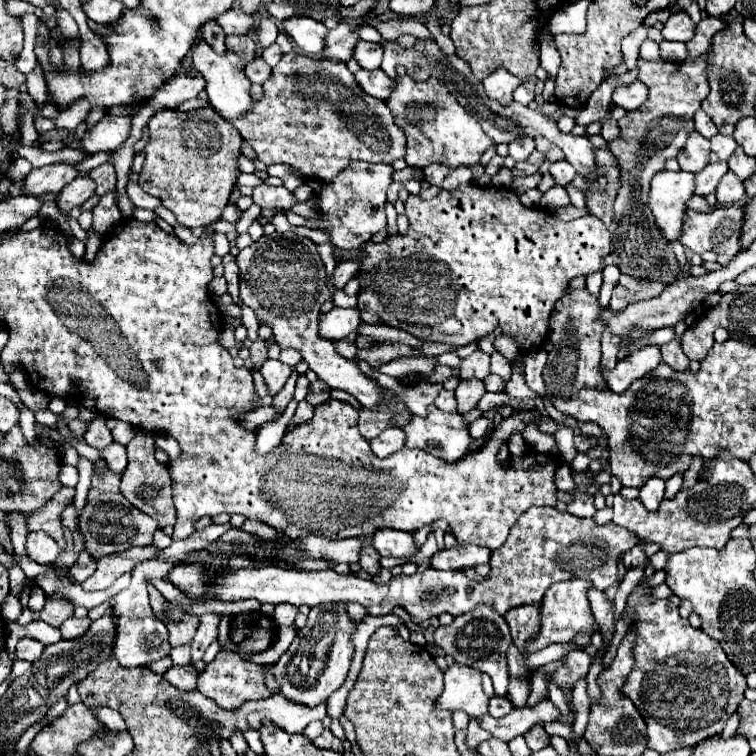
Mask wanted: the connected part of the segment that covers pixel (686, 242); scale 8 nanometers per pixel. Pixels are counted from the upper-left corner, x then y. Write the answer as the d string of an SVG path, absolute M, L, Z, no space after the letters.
M728 205L720 207L712 213L696 213L688 217L684 223L684 239L682 245L688 247L692 253L738 253L738 237L744 219L744 205Z

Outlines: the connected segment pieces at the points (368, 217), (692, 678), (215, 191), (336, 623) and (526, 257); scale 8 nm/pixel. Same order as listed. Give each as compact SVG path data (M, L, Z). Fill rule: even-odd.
M356 161L348 171L342 171L338 179L332 183L324 183L324 189L318 193L320 197L320 213L324 221L307 220L292 211L285 215L291 225L304 227L320 227L330 233L332 245L340 249L356 249L372 239L372 235L386 229L386 191L392 183L392 165L386 163L366 163Z
M636 587L626 609L636 611L636 667L624 685L624 693L636 703L648 723L648 747L658 753L696 745L718 735L738 703L744 699L746 675L726 657L720 643L702 629L694 629L678 615L678 607L664 601L646 601L650 589Z
M212 107L194 109L188 113L178 113L174 109L160 111L150 119L148 129L150 129L150 141L144 149L146 161L138 179L140 187L148 195L160 197L162 205L170 209L184 227L198 227L198 225L208 227L216 223L222 217L222 211L228 205L230 193L236 187L236 181L240 177L240 169L238 169L238 159L242 155L240 133L224 117L214 113Z
M332 603L316 607L314 611L316 613L308 615L306 627L298 631L290 649L274 665L274 679L280 685L280 693L286 699L306 707L324 703L344 683L354 655L354 645L350 641L352 621L348 619L344 605Z
M464 183L460 185L456 191L440 191L436 197L422 199L420 195L410 195L406 201L406 217L408 217L408 233L396 235L392 237L388 243L368 243L366 245L366 253L362 255L364 259L364 267L360 269L360 293L358 293L358 307L360 309L370 309L374 313L378 313L388 325L392 327L400 327L404 331L410 331L412 335L426 339L426 341L438 341L438 343L452 343L452 345L468 345L488 333L492 333L494 327L502 327L504 335L514 337L516 345L520 347L520 351L530 351L532 347L538 347L546 341L548 335L548 325L550 325L550 315L554 311L556 301L568 291L568 283L570 279L578 277L578 275L588 275L594 271L602 271L604 269L604 257L610 255L610 243L612 243L612 235L610 231L604 227L604 223L594 217L594 215L584 215L580 219L574 219L572 223L564 223L556 217L552 217L552 213L548 213L546 209L530 209L524 207L518 199L518 195L512 189L506 187L478 187L474 183Z

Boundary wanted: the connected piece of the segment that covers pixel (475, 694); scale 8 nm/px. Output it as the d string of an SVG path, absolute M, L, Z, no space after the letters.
M454 663L444 671L444 691L436 705L448 711L466 711L470 717L488 713L488 697L482 691L480 671Z

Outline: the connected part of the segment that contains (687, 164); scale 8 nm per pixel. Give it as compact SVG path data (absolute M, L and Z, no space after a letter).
M694 131L688 137L688 143L686 143L684 151L678 155L680 169L682 171L690 171L690 173L698 173L710 163L710 155L712 155L710 141Z

